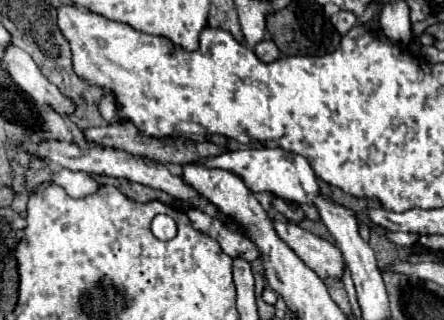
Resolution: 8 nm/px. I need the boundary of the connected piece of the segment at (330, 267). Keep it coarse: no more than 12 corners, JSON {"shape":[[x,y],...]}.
{"shape":[[274,220],[278,236],[302,262],[342,280],[342,252],[294,222]]}

